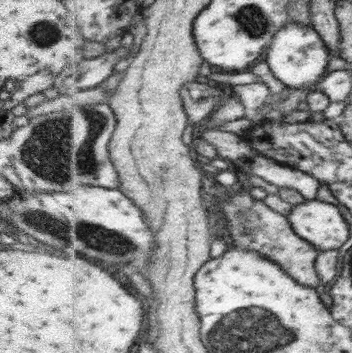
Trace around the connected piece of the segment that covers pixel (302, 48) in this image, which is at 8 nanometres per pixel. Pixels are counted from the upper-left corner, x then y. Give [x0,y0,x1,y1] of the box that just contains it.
[267,21,332,93]

